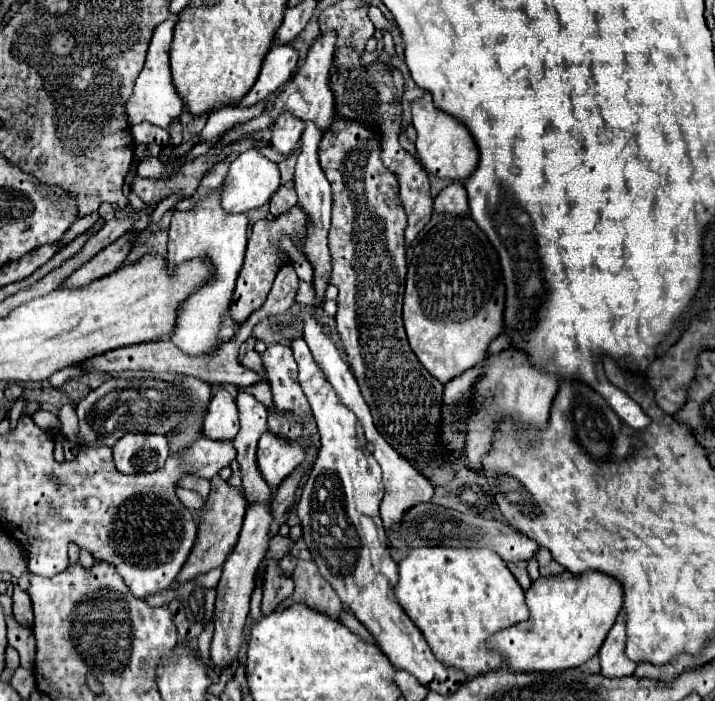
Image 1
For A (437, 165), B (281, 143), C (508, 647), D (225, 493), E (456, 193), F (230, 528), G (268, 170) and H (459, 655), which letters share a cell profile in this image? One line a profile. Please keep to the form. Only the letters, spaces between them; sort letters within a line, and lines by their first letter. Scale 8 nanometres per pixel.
A
B
C
D F
E
G
H

